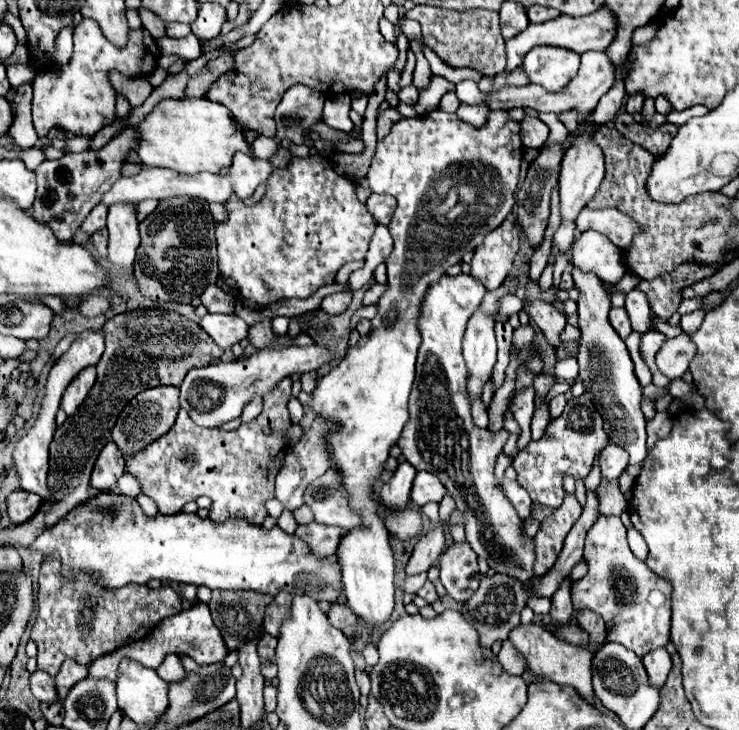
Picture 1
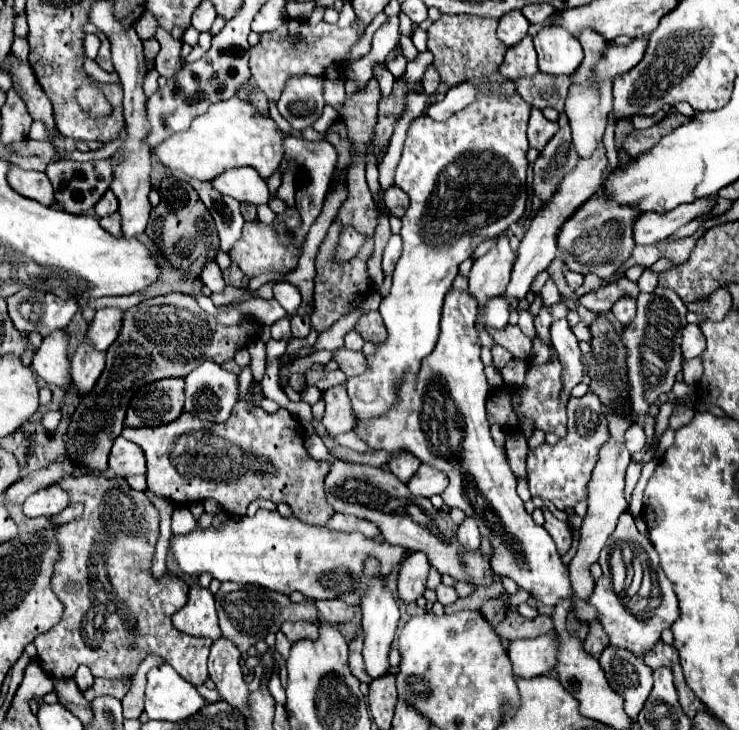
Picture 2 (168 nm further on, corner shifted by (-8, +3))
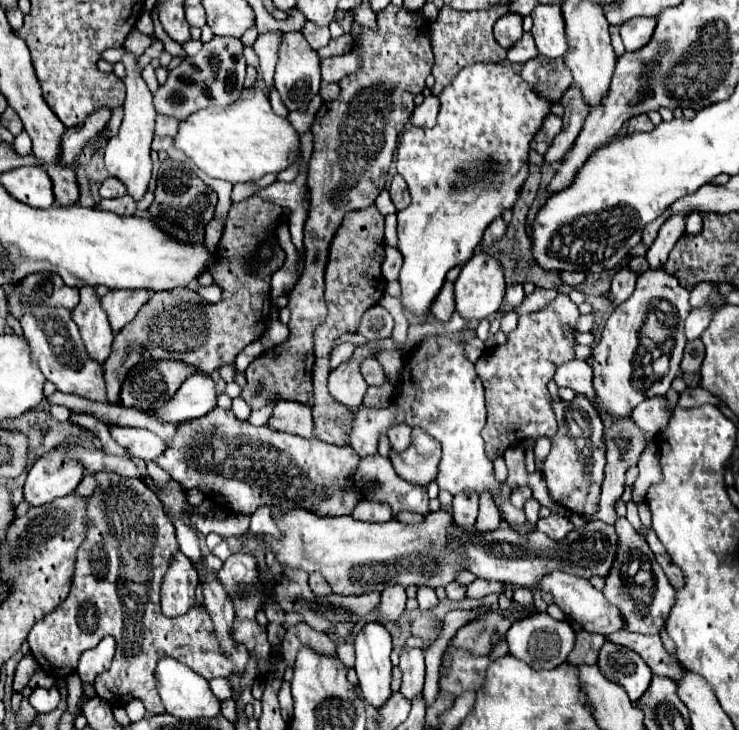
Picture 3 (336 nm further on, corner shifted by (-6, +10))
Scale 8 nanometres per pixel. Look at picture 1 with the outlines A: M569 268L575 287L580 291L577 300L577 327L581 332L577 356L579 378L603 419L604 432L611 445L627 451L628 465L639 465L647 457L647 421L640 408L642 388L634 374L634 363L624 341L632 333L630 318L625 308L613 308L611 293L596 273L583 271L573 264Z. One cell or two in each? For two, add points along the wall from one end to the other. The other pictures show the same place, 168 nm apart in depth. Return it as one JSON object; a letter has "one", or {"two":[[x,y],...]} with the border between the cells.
{"A":{"two":[[612,307],[608,312],[608,320],[615,332],[623,340]]}}

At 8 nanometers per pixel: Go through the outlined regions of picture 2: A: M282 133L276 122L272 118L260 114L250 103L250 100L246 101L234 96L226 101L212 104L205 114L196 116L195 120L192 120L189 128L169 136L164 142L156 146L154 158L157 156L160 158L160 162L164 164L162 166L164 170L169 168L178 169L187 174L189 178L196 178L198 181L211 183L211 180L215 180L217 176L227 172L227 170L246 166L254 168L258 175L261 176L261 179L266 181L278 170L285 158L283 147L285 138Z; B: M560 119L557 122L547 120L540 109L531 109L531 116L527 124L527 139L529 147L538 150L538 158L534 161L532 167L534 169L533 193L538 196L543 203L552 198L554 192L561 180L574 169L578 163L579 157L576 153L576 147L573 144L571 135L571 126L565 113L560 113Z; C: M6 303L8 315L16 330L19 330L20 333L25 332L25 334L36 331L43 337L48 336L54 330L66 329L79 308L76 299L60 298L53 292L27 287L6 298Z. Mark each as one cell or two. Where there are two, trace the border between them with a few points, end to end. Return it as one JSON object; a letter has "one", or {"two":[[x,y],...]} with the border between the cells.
{"A":"one","B":{"two":[[557,122],[558,129],[538,152]]},"C":"one"}

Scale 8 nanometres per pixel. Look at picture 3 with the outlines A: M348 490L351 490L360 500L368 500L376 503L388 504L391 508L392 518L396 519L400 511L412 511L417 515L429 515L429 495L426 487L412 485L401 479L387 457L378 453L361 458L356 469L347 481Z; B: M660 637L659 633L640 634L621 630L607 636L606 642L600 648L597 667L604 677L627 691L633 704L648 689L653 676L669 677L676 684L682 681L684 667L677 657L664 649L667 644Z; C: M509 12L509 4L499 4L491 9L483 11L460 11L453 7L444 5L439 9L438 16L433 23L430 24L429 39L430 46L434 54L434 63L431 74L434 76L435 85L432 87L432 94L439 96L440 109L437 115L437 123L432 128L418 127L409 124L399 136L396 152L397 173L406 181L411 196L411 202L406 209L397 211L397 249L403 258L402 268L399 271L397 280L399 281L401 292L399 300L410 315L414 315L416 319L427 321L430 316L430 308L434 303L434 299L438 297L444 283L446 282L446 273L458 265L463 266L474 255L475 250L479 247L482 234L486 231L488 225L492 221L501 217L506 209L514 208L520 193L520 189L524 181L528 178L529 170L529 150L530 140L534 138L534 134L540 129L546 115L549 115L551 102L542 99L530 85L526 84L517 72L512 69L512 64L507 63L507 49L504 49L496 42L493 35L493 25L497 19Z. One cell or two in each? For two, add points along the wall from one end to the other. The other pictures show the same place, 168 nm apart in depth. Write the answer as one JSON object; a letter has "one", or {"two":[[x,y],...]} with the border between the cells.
{"A":"one","B":{"two":[[607,640],[609,639],[634,650],[653,675]]},"C":{"two":[[506,63],[474,62],[468,64],[455,75],[439,95]]}}

